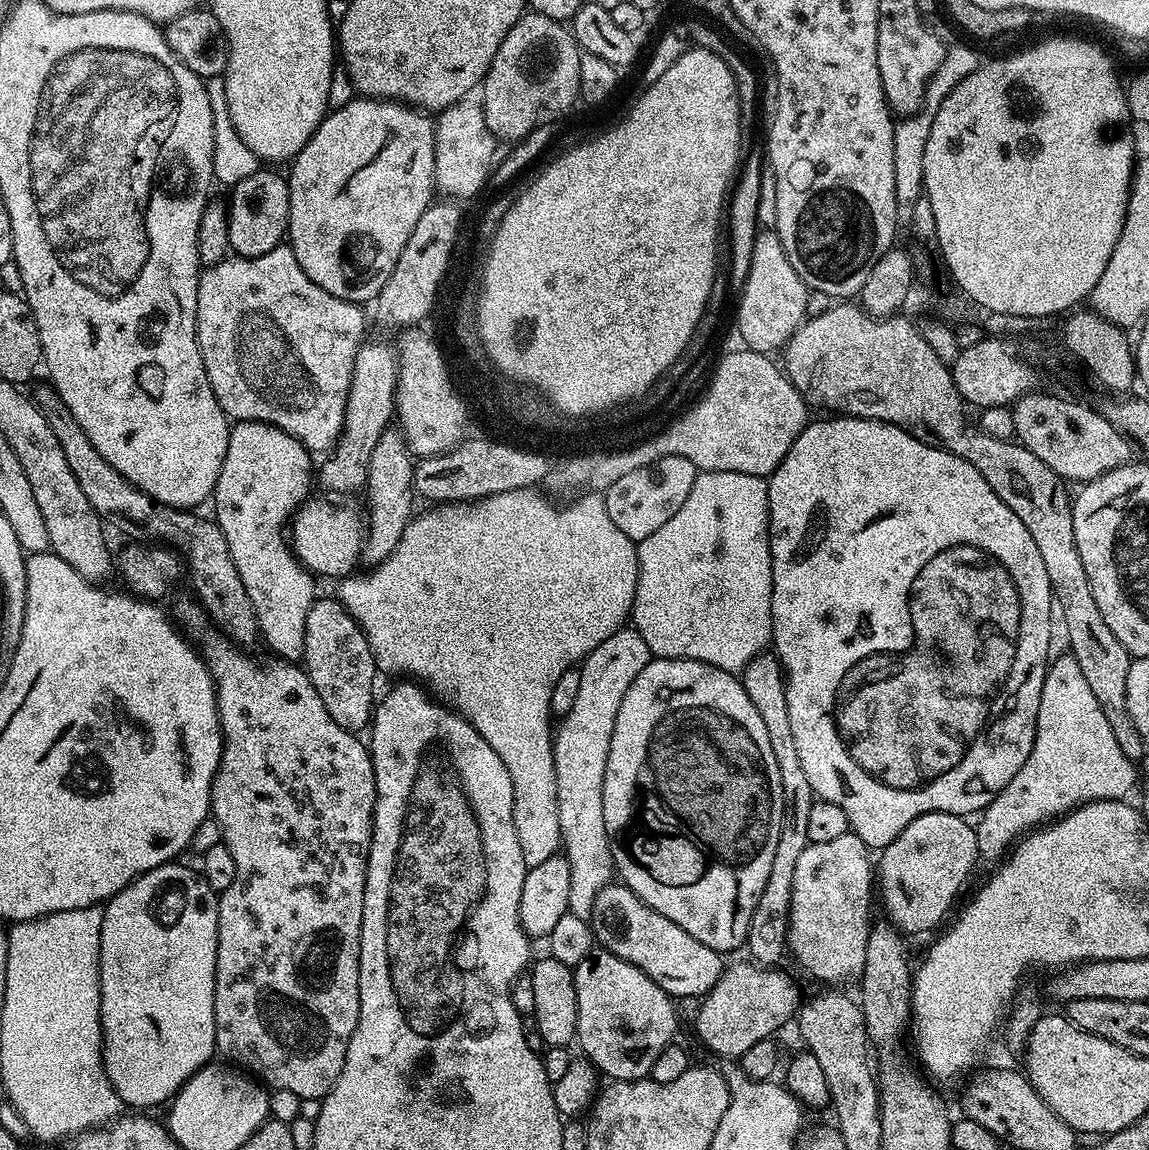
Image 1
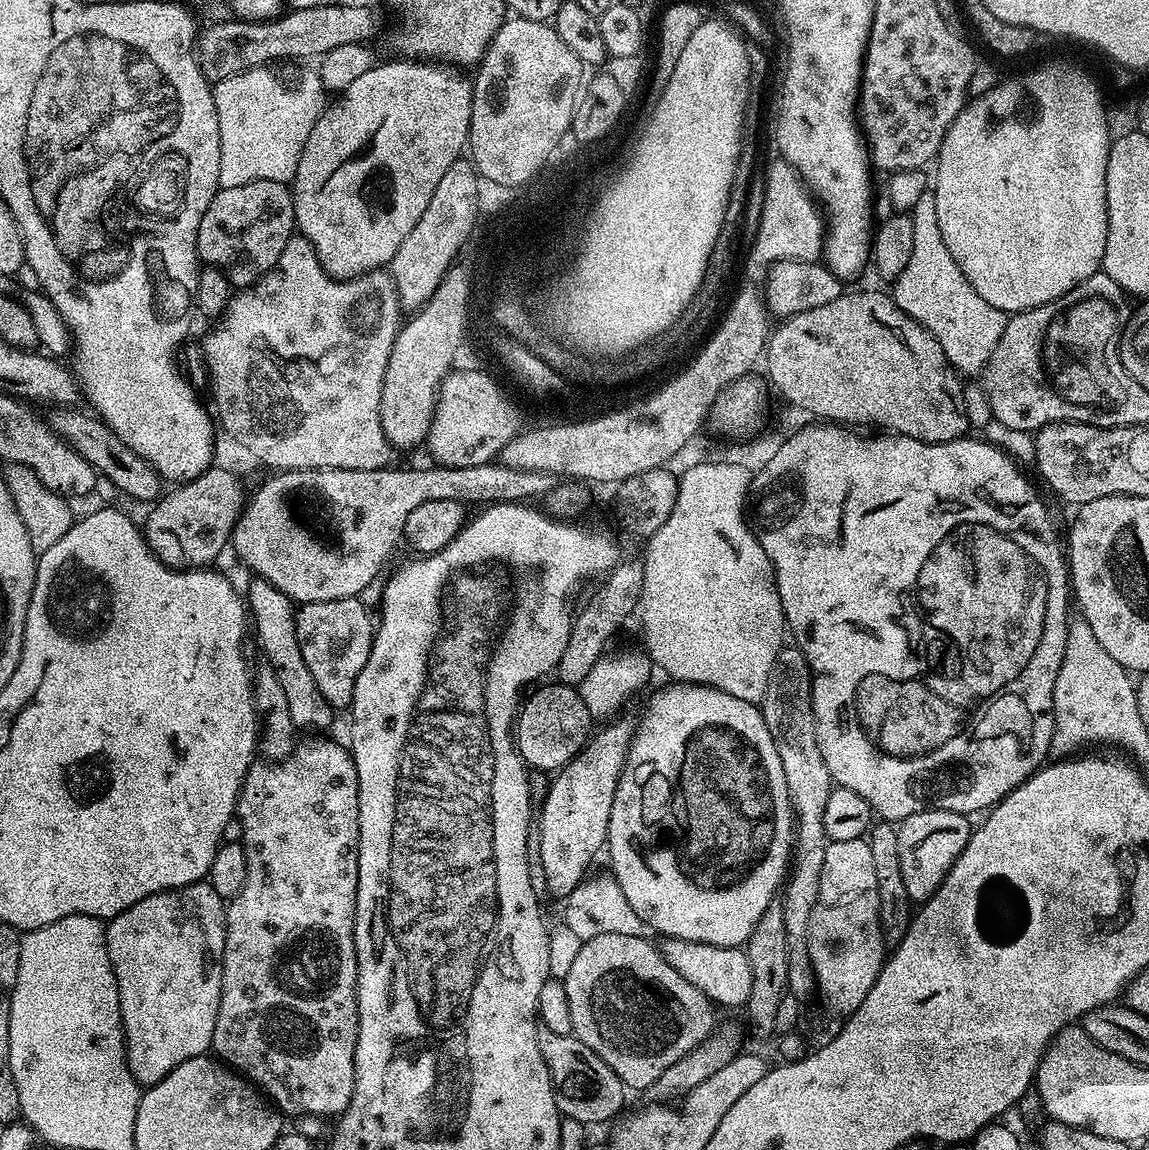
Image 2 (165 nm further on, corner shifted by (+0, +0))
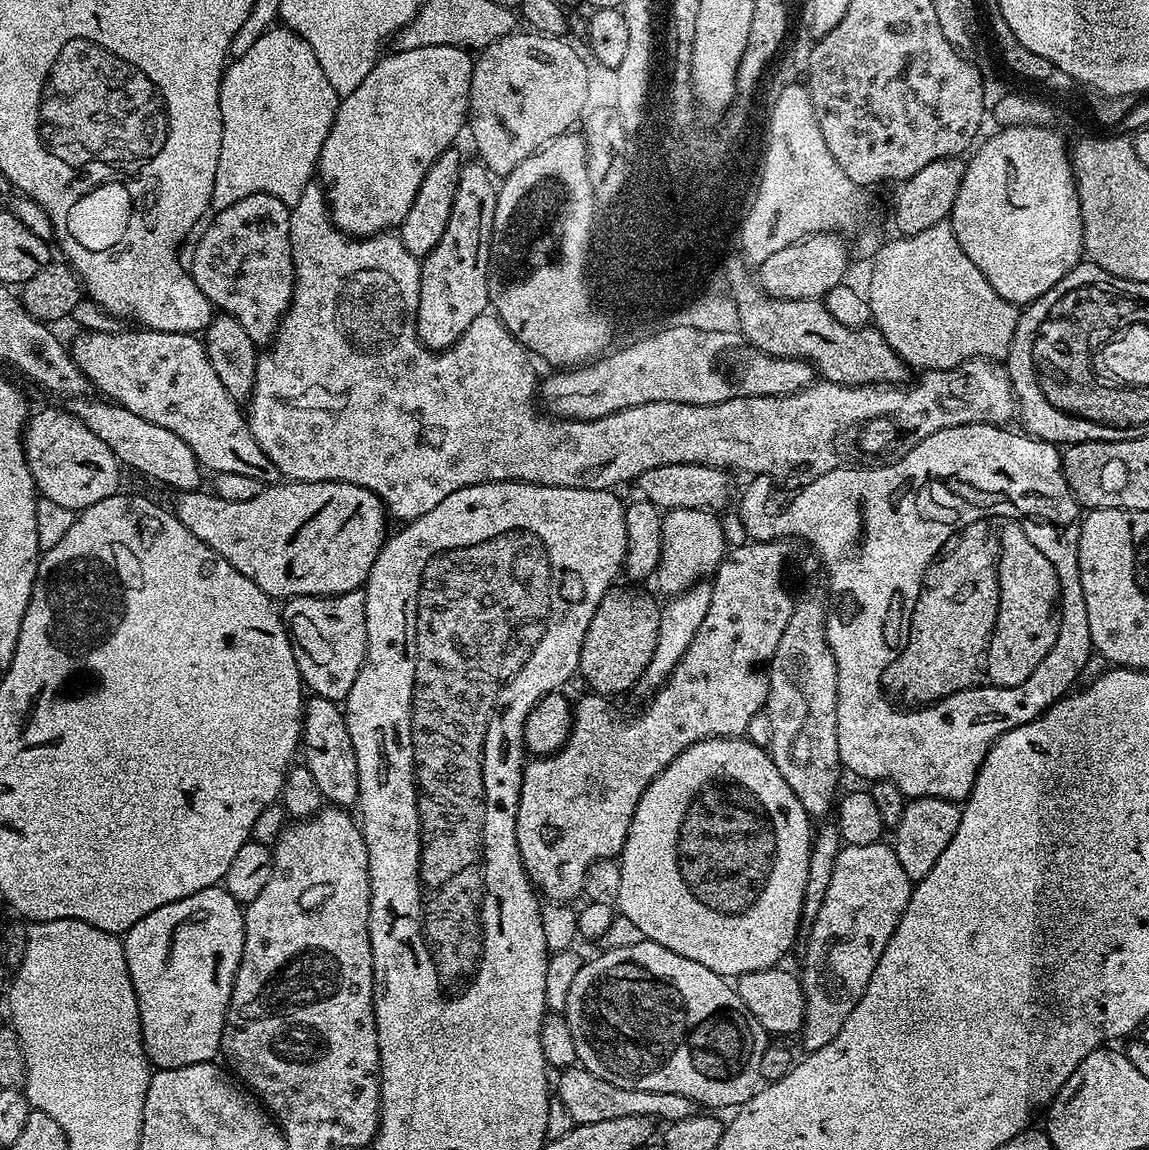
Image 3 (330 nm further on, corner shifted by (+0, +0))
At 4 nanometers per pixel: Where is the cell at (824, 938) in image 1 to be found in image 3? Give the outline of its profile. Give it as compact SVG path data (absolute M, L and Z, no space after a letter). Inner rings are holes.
M891 843L841 847L826 898L806 939L804 1024L798 1033L805 1053L829 1044L842 1030L842 1022L850 1018L850 1010L858 1006L858 998L866 994L866 982L870 982L870 974L874 974L874 966L878 966L878 958L882 958L882 950L886 950L886 942L890 942L910 902L913 887L914 881L902 870Z

